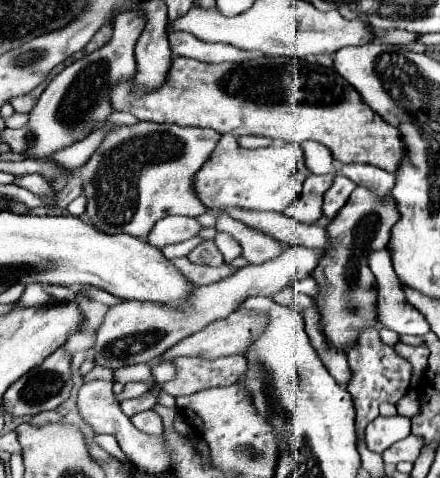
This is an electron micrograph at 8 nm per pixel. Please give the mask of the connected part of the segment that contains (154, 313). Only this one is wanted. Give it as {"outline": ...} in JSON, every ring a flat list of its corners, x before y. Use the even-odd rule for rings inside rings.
{"outline":[[289,247,273,261,261,265,247,265,219,283,197,287,189,297,189,307,185,309,173,309,159,303,139,301,123,301,119,305,113,305,109,307,109,311,103,317,103,323,97,329,97,341,93,347,95,365,103,365,115,371,125,365,151,363,153,359,159,359,169,347,177,345,181,339,193,335,195,331,201,331,215,319,225,319,227,315,231,315,231,311,235,311,247,297,269,297,287,287,289,283,309,277,311,271,317,267,321,255,321,249]]}

